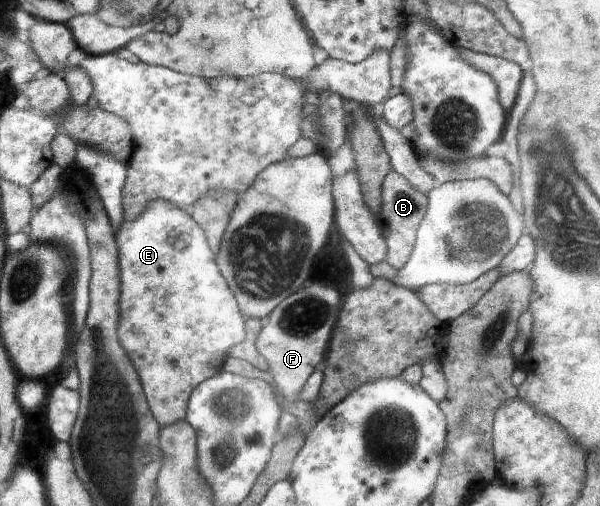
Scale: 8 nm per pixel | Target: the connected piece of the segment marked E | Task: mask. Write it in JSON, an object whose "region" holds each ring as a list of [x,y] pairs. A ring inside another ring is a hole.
{"region":[[[163,198],[152,199],[137,219],[132,222],[130,220],[124,221],[123,227],[117,233],[117,243],[119,243],[119,277],[121,277],[121,299],[119,301],[121,301],[121,319],[123,319],[119,329],[117,329],[119,331],[117,335],[119,335],[119,341],[121,341],[123,349],[127,351],[129,359],[131,359],[133,367],[140,375],[140,382],[148,406],[151,408],[157,423],[161,428],[173,426],[174,423],[185,421],[191,392],[203,381],[223,371],[222,367],[227,359],[229,347],[232,348],[233,345],[237,345],[245,337],[243,317],[241,317],[241,311],[235,303],[235,297],[229,293],[229,287],[221,277],[219,267],[215,265],[214,253],[207,245],[203,230],[195,223],[189,212],[175,207],[174,203],[165,201]]]}

